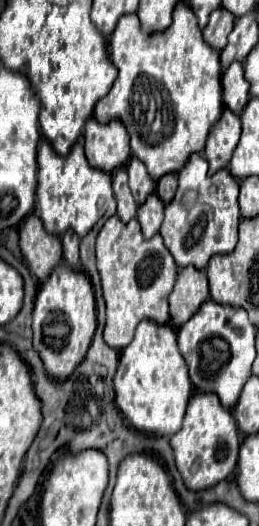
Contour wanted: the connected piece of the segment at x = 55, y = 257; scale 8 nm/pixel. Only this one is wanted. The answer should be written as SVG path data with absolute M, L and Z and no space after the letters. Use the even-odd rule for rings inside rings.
M33 212L19 226L21 252L31 268L31 272L43 282L51 268L55 268L63 258L63 246L59 236L49 234L41 218Z

